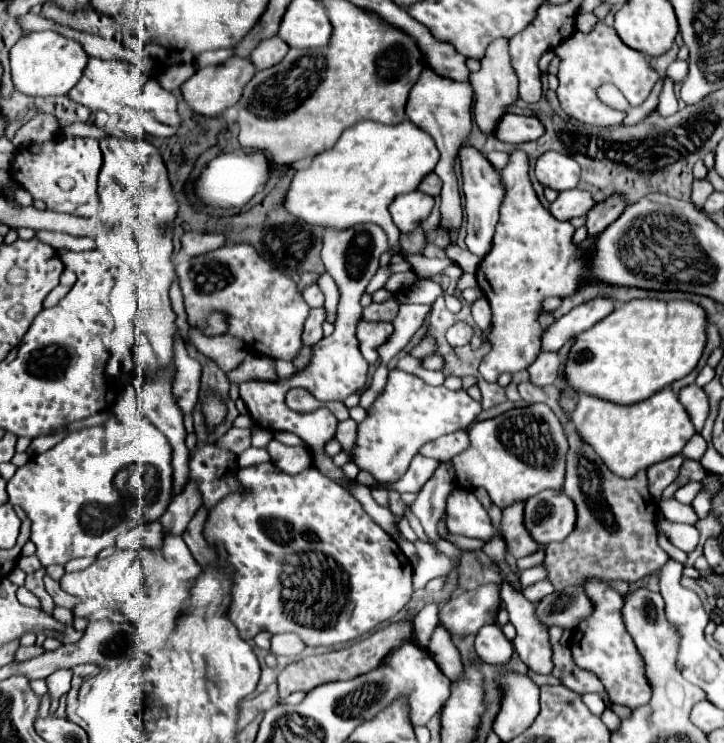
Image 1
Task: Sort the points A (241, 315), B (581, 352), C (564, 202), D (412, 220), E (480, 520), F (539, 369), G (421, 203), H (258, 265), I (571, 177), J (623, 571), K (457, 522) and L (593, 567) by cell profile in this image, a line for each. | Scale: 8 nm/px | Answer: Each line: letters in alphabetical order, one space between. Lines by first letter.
A H
B
C
D G
E K
F
I
J L

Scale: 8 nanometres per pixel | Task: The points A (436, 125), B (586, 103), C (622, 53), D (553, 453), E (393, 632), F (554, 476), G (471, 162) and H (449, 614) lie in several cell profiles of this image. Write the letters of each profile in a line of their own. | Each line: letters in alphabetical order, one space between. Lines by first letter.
A
B C
D F
E
G
H

